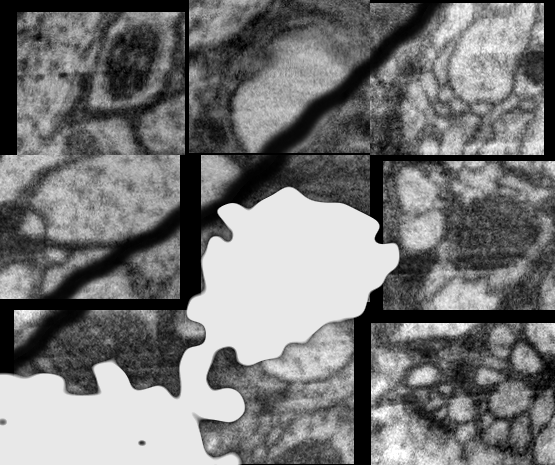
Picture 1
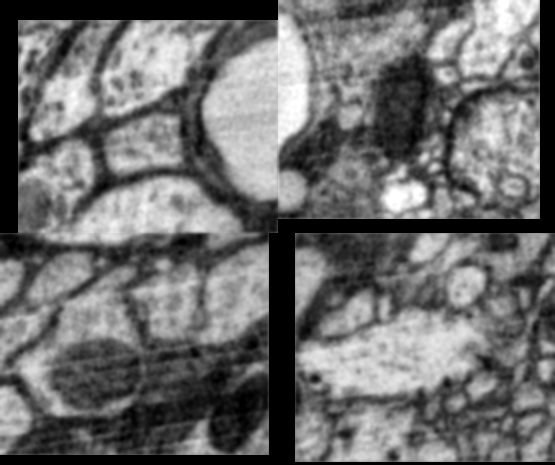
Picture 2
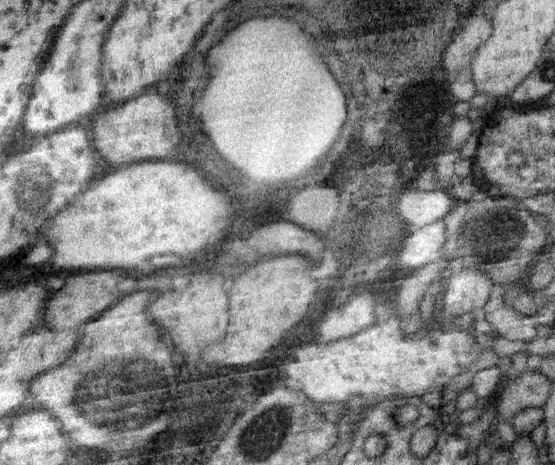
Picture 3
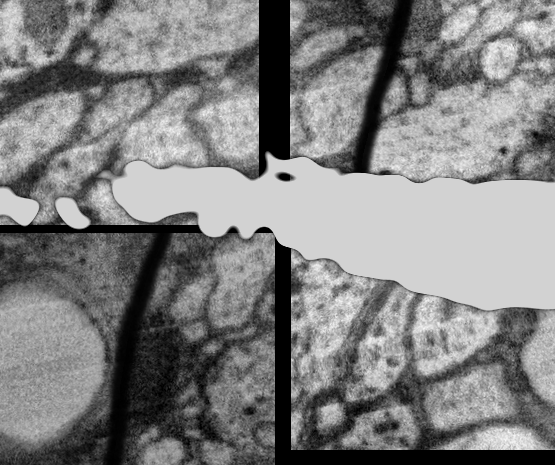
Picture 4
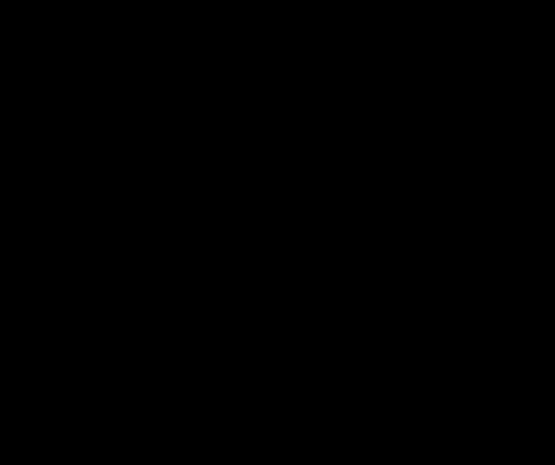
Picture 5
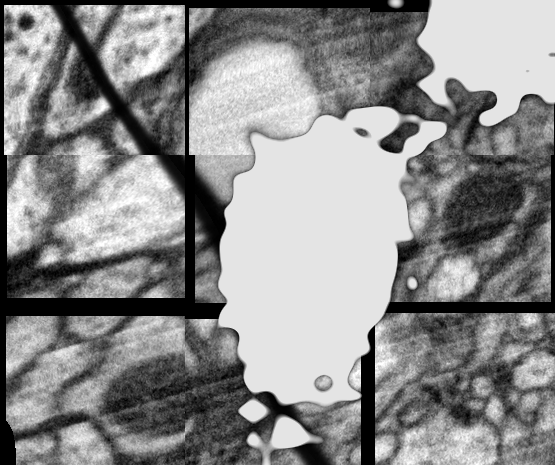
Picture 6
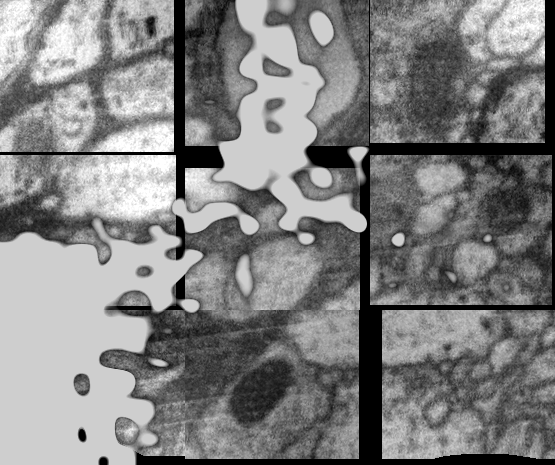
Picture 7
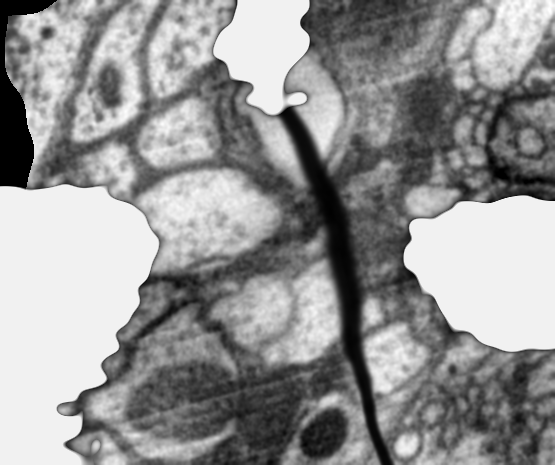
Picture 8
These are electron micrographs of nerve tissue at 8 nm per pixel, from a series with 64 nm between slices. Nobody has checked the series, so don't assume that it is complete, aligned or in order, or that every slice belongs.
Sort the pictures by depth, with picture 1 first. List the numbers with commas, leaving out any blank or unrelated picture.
1, 6, 8, 3, 7, 2, 4

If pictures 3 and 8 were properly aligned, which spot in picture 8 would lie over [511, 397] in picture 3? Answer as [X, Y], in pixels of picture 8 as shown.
[537, 385]

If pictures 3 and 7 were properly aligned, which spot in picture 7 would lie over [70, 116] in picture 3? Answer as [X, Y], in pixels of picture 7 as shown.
[77, 69]

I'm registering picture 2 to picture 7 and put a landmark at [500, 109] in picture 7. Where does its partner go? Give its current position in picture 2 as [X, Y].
[465, 134]

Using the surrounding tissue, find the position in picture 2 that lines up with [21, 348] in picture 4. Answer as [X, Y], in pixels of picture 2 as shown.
[270, 92]

